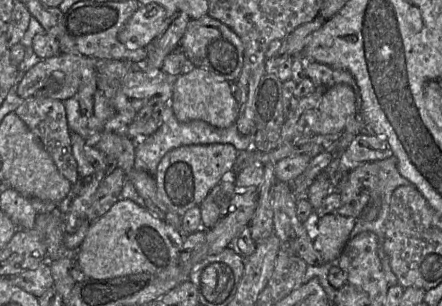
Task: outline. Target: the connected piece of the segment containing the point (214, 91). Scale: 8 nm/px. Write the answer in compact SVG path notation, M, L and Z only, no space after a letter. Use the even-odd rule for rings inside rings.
M189 67L186 72L173 78L173 92L169 102L178 121L202 120L217 128L227 128L234 124L239 106L232 95L230 82L216 78L200 67Z

